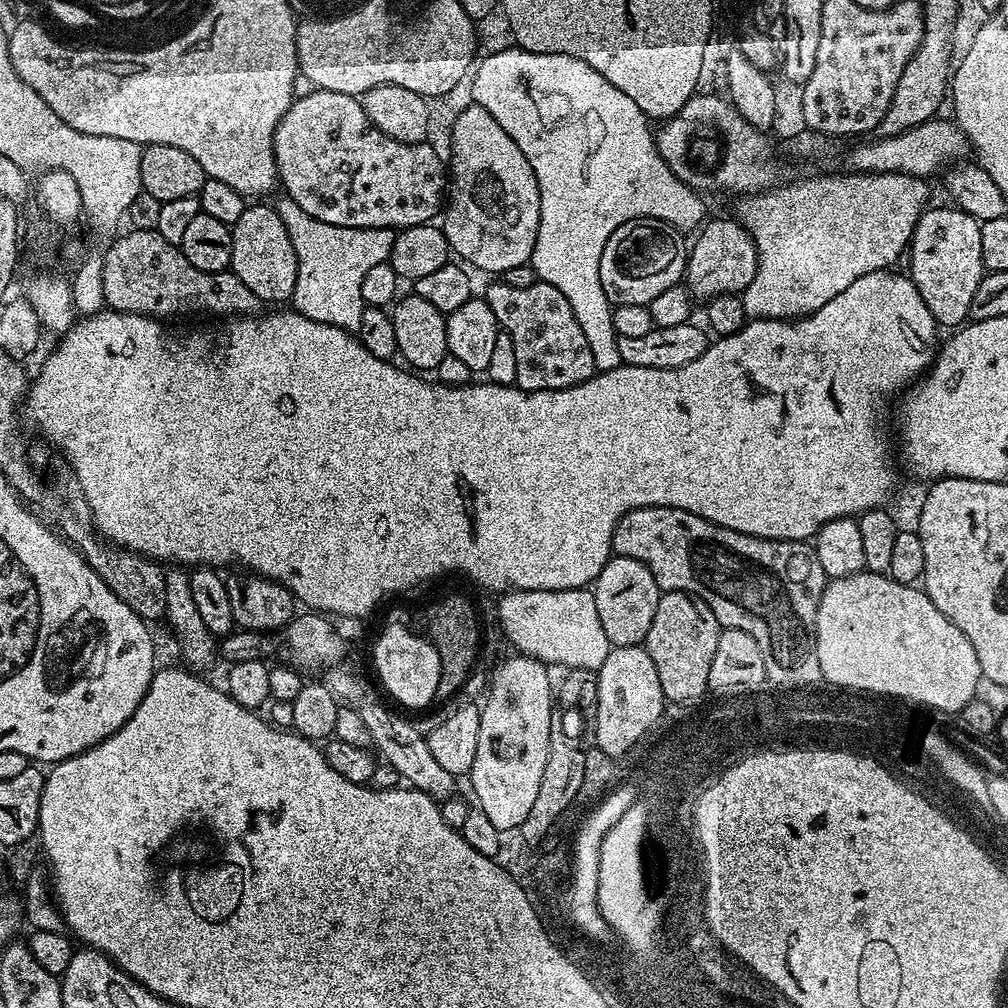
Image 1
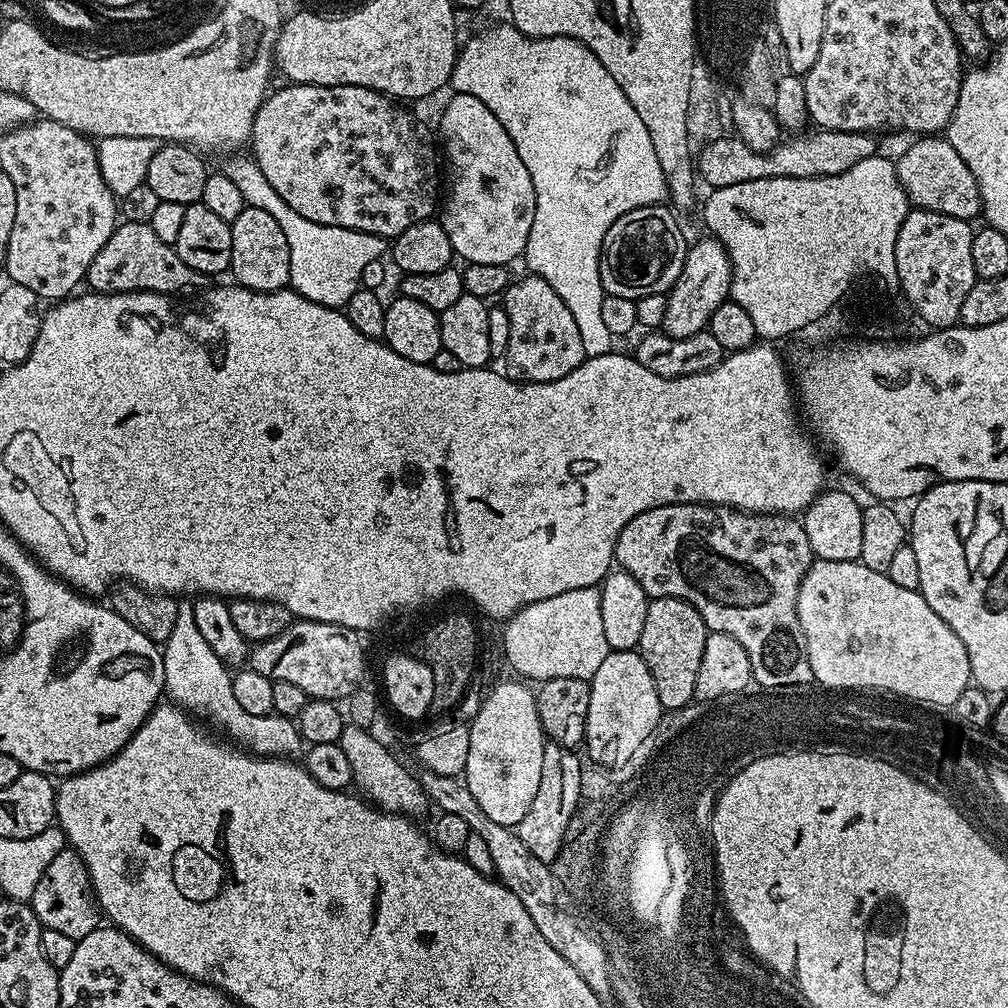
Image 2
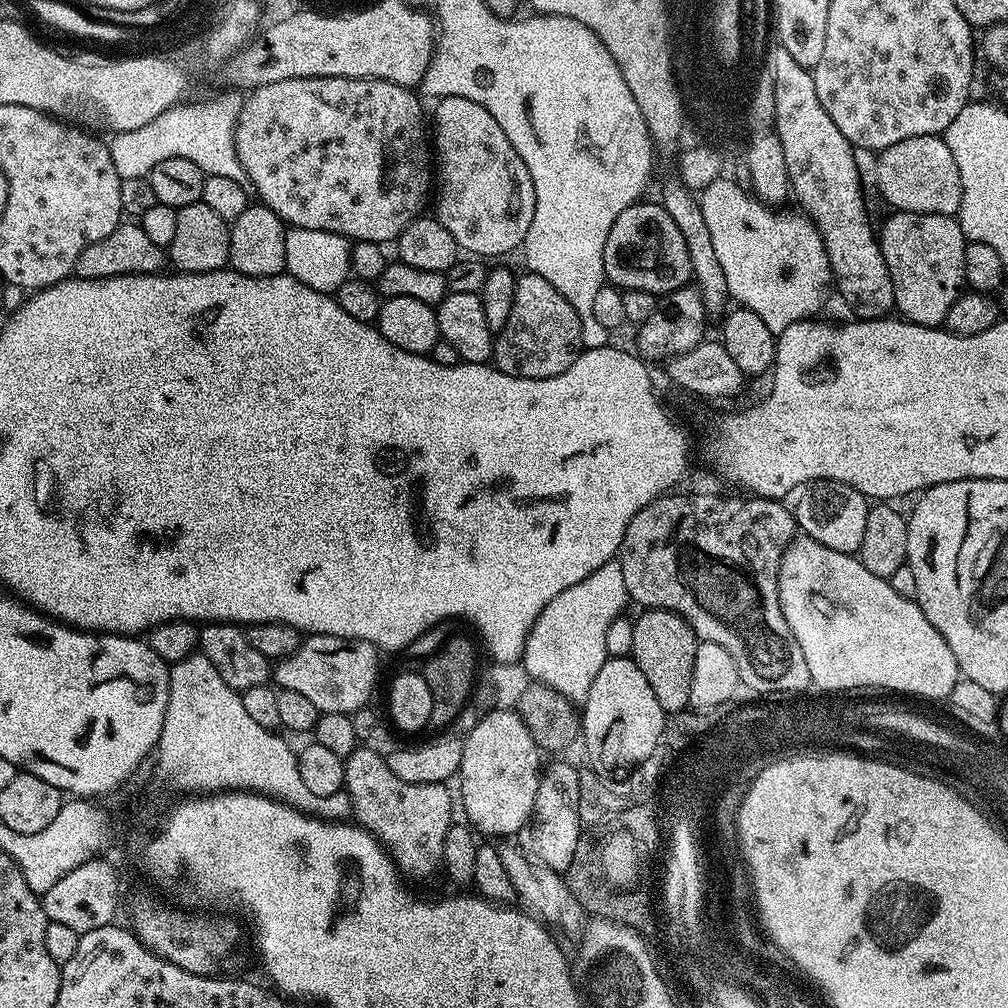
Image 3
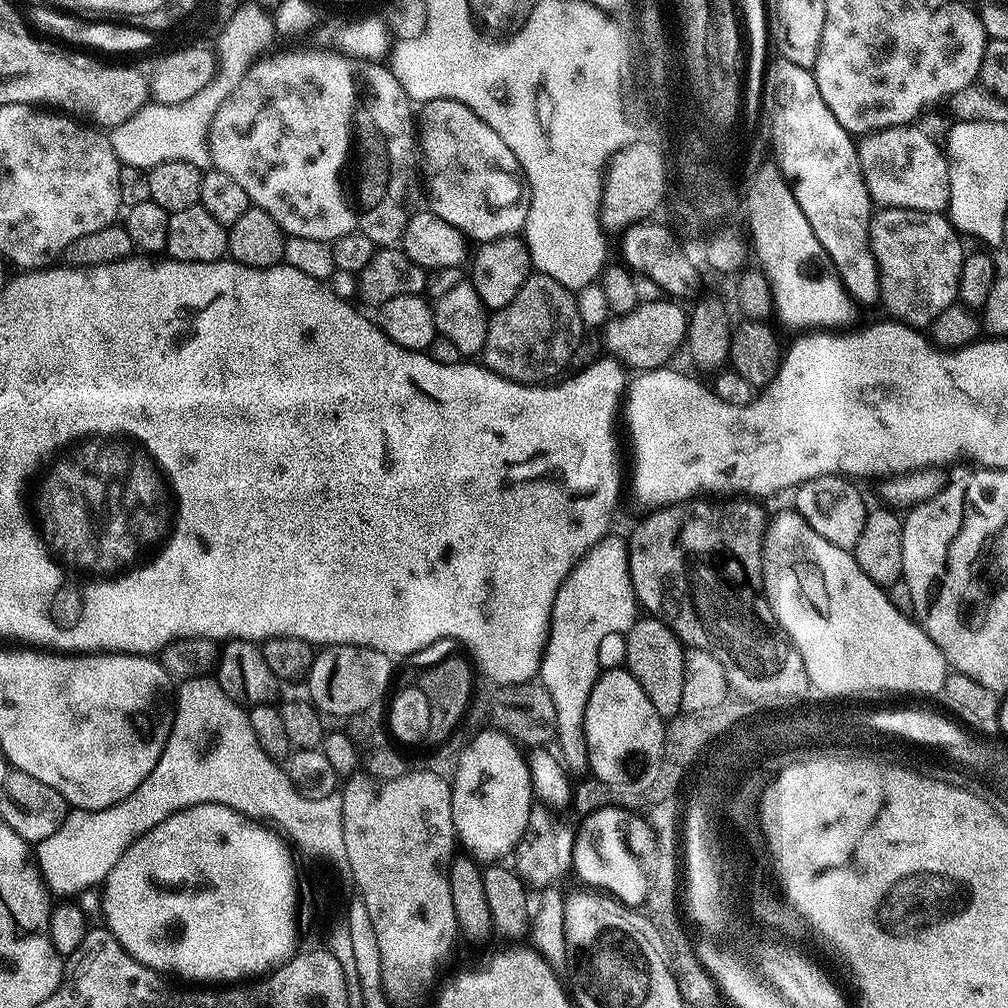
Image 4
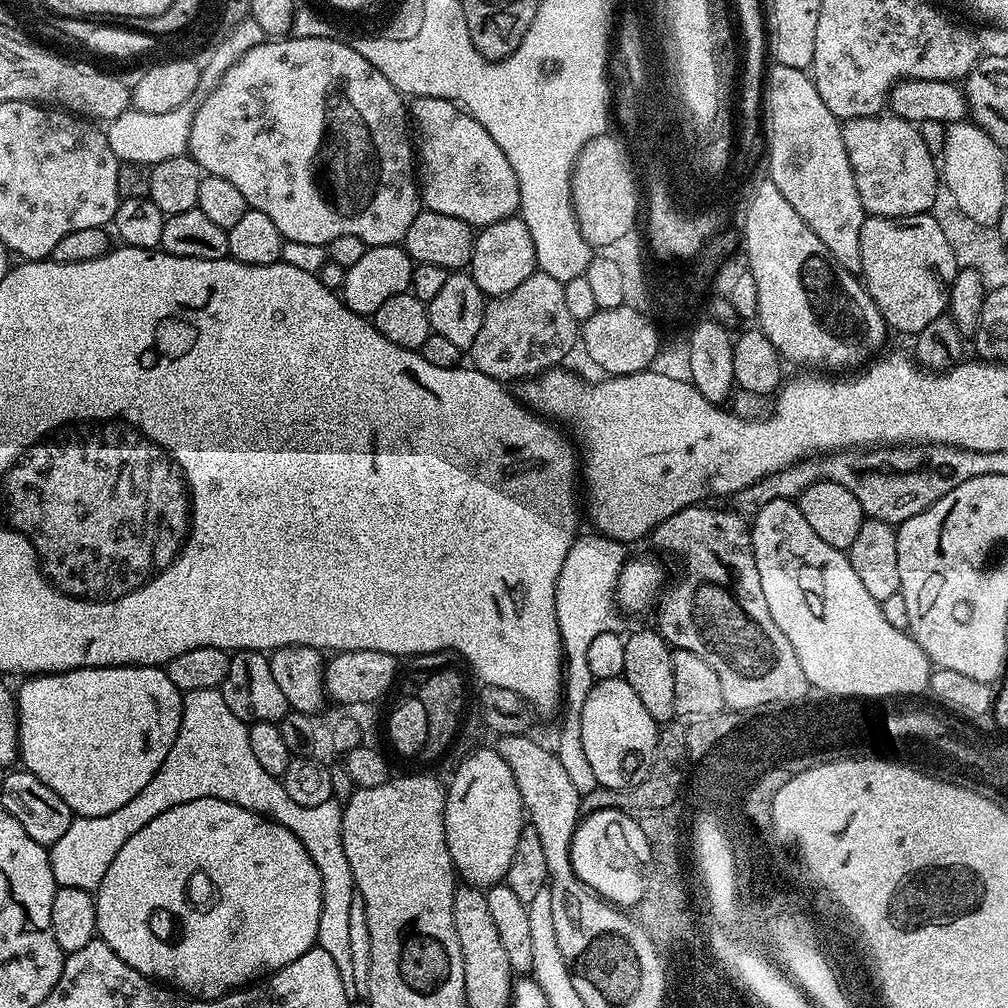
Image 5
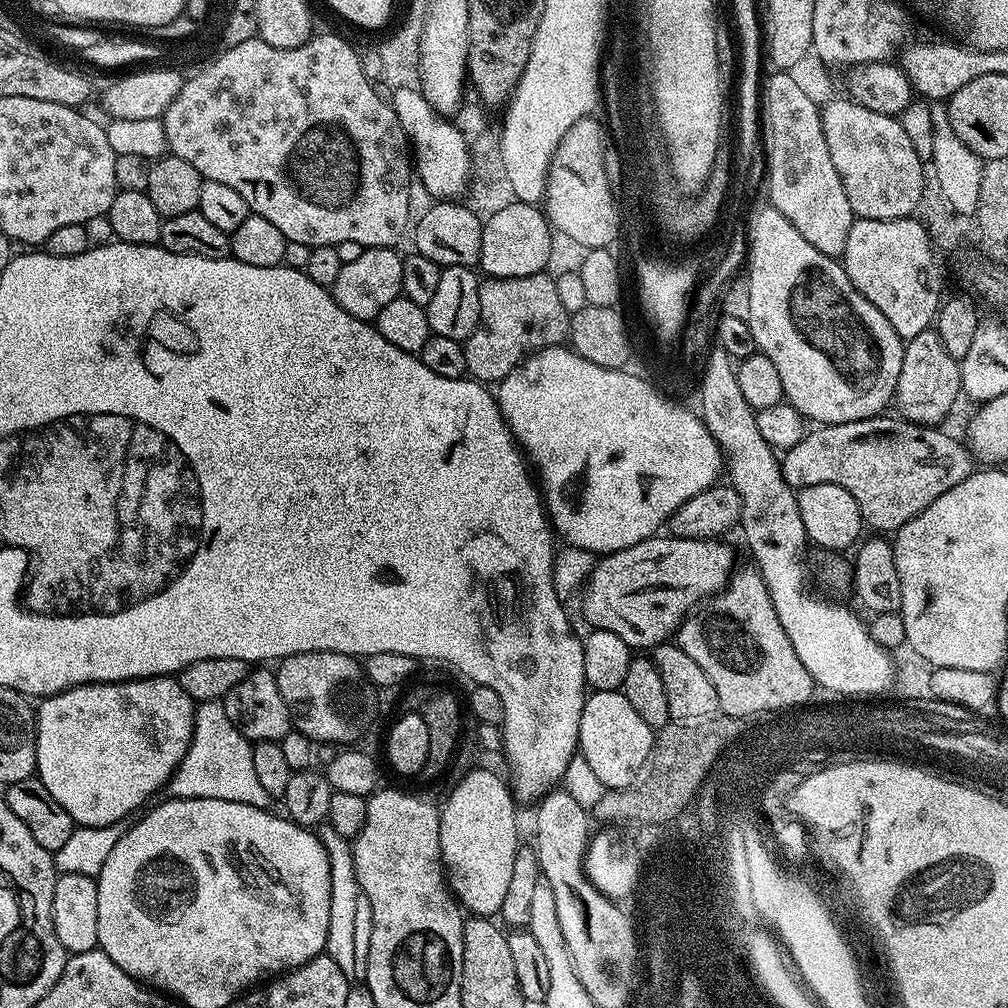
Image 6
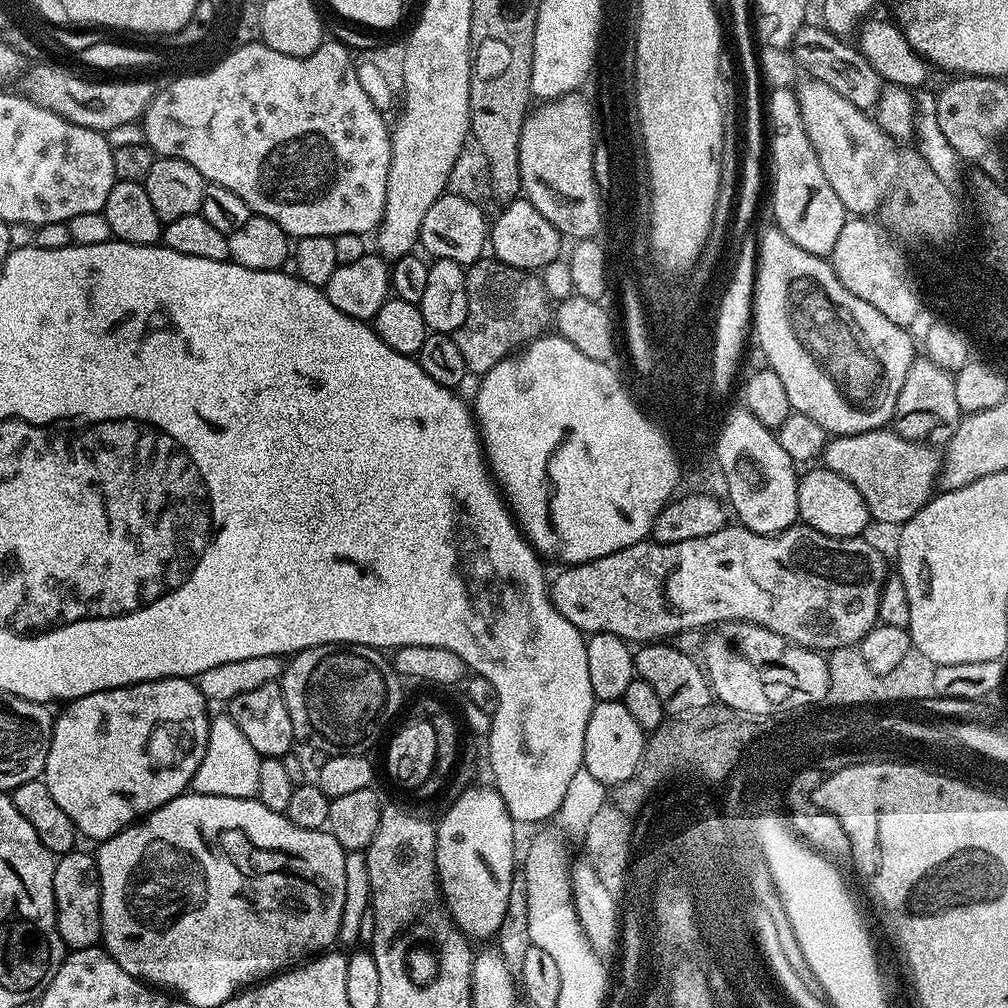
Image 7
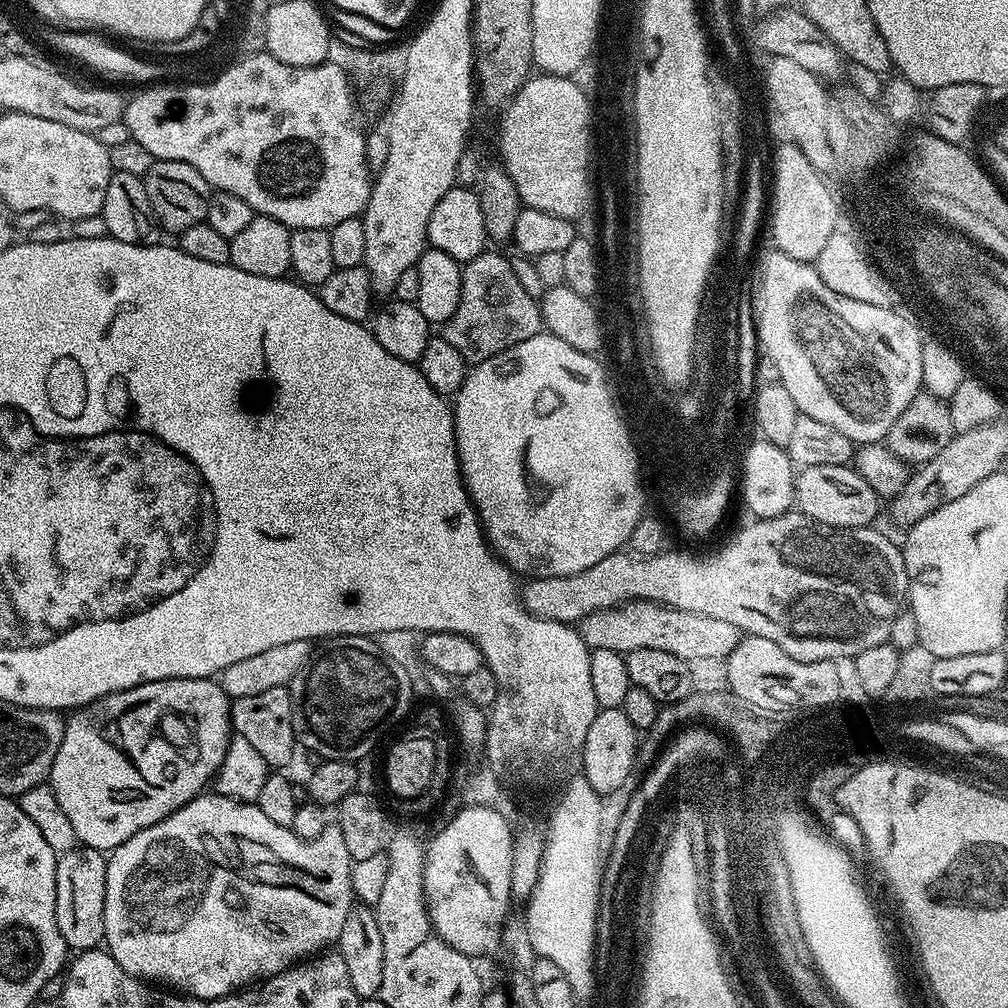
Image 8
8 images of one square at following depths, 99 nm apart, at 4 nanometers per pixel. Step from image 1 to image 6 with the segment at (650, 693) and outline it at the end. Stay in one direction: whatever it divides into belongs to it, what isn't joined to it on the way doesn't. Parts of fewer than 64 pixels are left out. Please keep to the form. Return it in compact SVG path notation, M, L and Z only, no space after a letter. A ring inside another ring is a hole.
M593 691L591 695L585 699L584 705L582 706L582 722L580 723L580 739L578 741L578 752L579 755L586 758L586 762L594 770L596 777L603 782L605 789L618 788L630 786L630 782L633 782L634 776L638 774L640 770L640 760L644 760L644 752L648 752L648 726L646 722L642 722L642 717L634 710L634 706L630 706L630 702L626 702L623 691L618 692L598 692Z

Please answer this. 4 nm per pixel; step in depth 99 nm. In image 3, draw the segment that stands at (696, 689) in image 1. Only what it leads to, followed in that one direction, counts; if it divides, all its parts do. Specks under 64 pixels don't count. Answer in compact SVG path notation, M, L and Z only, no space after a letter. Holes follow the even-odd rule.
M650 608L639 614L640 617L632 620L634 646L630 659L636 663L638 670L642 670L646 682L650 682L650 690L654 690L654 698L659 699L662 710L667 714L682 712L689 707L690 677L694 675L694 654L698 643L694 630L677 612L665 608Z

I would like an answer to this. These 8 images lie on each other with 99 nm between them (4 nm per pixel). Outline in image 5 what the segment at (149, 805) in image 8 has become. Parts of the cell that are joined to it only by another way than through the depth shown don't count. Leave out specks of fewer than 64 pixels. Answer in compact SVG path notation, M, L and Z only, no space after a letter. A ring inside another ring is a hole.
M116 664L113 668L75 668L69 672L50 672L47 674L37 674L23 681L20 692L15 693L16 710L20 721L20 746L18 749L19 759L24 760L23 767L27 771L33 772L76 816L101 816L102 814L114 814L114 810L122 810L154 774L166 762L166 754L170 754L170 746L174 746L174 738L180 729L182 722L182 710L184 709L184 697L170 682L167 671L160 666L149 666L147 664Z

